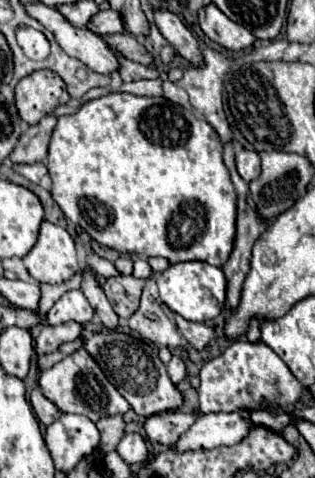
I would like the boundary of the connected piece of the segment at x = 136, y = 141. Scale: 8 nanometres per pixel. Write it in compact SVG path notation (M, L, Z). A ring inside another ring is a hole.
M112 92L102 98L86 102L76 114L70 116L60 116L58 124L54 128L50 148L48 148L48 172L52 178L52 198L58 202L62 212L80 228L84 228L98 244L108 246L112 250L124 252L124 254L138 254L138 256L162 256L170 264L176 262L208 262L212 266L222 268L230 252L234 250L236 242L236 188L230 180L230 172L224 166L222 160L222 150L224 144L220 144L220 136L206 124L206 120L198 118L190 108L184 108L180 104L172 104L166 98L144 98L144 96L134 96L134 94L124 94L124 92Z

